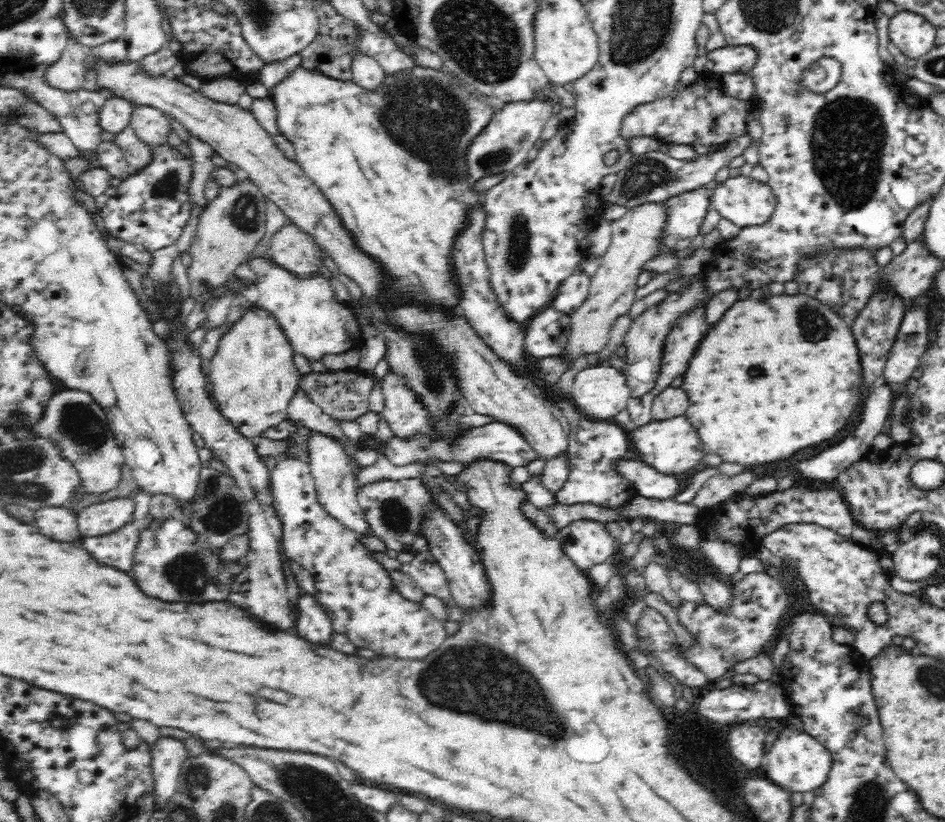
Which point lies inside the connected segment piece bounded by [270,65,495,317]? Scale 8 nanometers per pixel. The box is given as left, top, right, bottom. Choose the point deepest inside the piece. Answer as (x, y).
(405, 202)

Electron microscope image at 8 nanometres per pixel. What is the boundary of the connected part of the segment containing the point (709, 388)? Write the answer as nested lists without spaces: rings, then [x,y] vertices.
[[[783,293],[784,296],[770,296],[764,302],[762,300],[742,300],[736,302],[726,314],[724,318],[710,328],[710,332],[706,334],[706,338],[700,342],[694,358],[690,360],[688,370],[684,372],[684,384],[682,388],[688,392],[690,398],[690,406],[686,410],[690,422],[694,422],[694,426],[700,428],[700,438],[708,444],[710,453],[718,452],[723,462],[736,462],[742,466],[762,466],[762,464],[772,464],[772,462],[782,462],[792,458],[796,452],[808,448],[808,446],[816,446],[824,440],[832,440],[840,434],[840,430],[844,430],[850,424],[850,418],[854,416],[856,408],[862,404],[862,376],[858,372],[858,368],[862,368],[860,350],[857,347],[853,330],[851,326],[842,319],[842,316],[829,305],[820,302],[818,299],[796,293],[790,295]]]

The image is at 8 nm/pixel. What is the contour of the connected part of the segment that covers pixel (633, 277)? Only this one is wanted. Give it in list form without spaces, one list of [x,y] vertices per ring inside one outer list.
[[[657,199],[644,205],[628,209],[620,220],[609,222],[612,228],[610,247],[601,256],[602,265],[591,277],[590,290],[586,300],[571,315],[571,333],[566,345],[568,360],[576,360],[583,355],[600,353],[610,332],[611,322],[616,317],[629,312],[635,303],[636,290],[638,290],[638,276],[642,266],[660,254],[662,235],[666,226],[666,200]]]

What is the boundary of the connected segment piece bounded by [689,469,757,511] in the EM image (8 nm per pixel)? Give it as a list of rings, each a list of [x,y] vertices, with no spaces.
[[[748,469],[731,477],[722,474],[712,476],[696,490],[696,496],[689,502],[701,511],[716,508],[721,502],[744,492],[756,479],[757,475]]]

